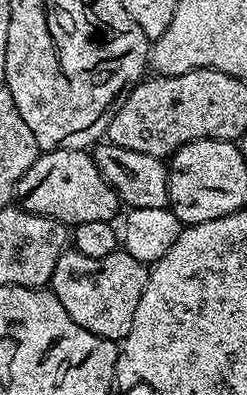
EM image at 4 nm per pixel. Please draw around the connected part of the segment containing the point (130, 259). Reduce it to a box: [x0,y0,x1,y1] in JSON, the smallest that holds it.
[50,247,149,343]

